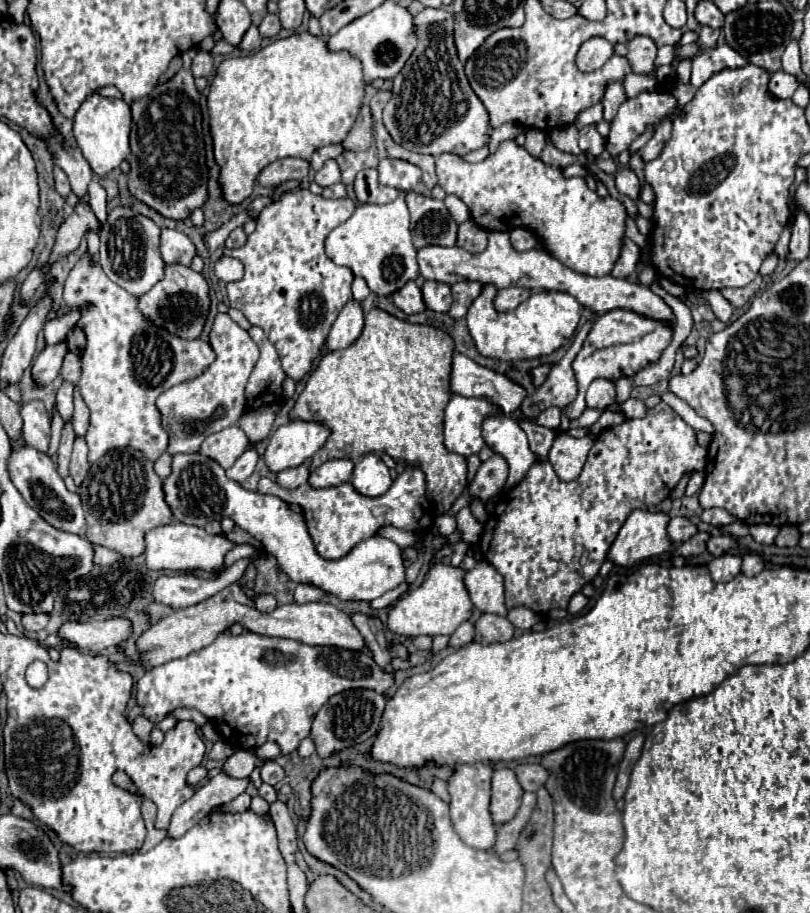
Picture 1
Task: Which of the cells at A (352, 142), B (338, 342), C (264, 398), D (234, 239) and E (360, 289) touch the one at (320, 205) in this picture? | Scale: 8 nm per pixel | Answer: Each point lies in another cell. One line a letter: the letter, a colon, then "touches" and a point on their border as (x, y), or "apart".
A: apart
B: touches (336, 318)
C: touches (273, 346)
D: touches (239, 247)
E: touches (350, 287)

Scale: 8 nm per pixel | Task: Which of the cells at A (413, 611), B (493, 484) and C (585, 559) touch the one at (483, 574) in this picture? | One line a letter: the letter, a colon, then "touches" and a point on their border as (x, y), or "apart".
A: touches (467, 590)
B: apart
C: touches (502, 579)

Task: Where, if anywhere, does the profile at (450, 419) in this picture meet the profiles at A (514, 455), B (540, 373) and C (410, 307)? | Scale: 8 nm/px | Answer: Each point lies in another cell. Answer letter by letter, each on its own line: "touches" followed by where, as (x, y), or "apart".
A: touches (482, 424)
B: apart
C: apart

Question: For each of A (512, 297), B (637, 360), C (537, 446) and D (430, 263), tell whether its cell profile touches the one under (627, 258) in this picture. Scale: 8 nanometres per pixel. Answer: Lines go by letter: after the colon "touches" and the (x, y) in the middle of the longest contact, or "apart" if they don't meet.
A: apart
B: apart
C: apart
D: touches (617, 277)

